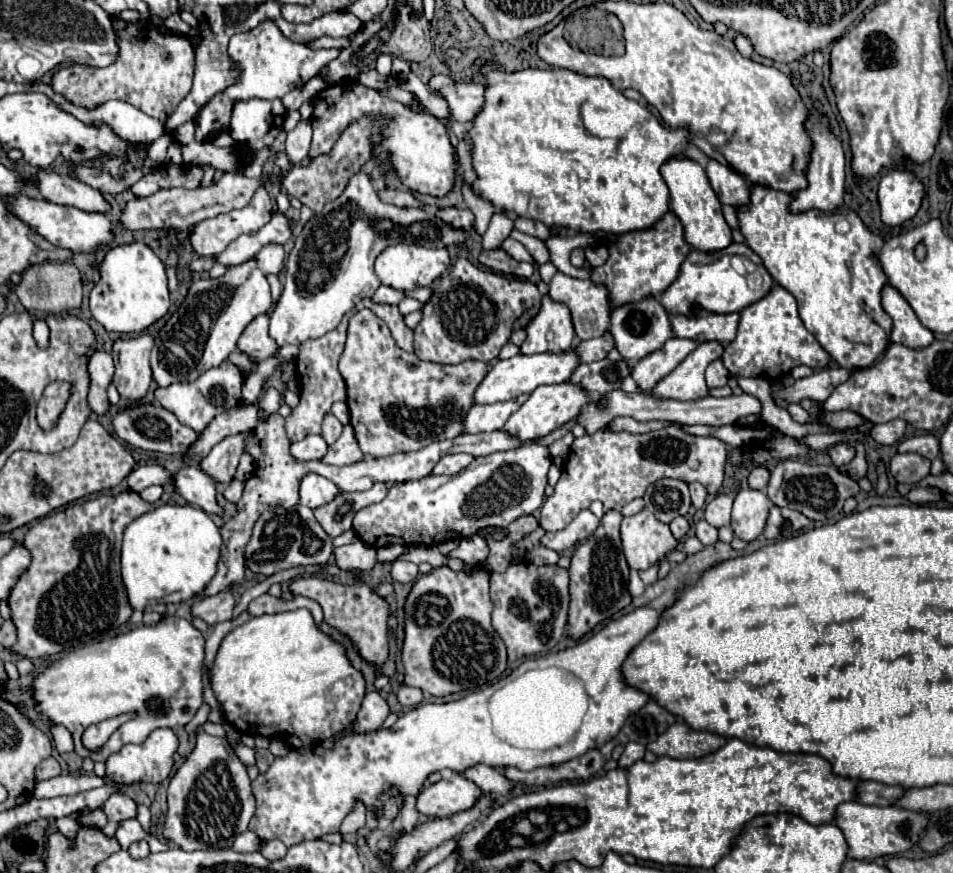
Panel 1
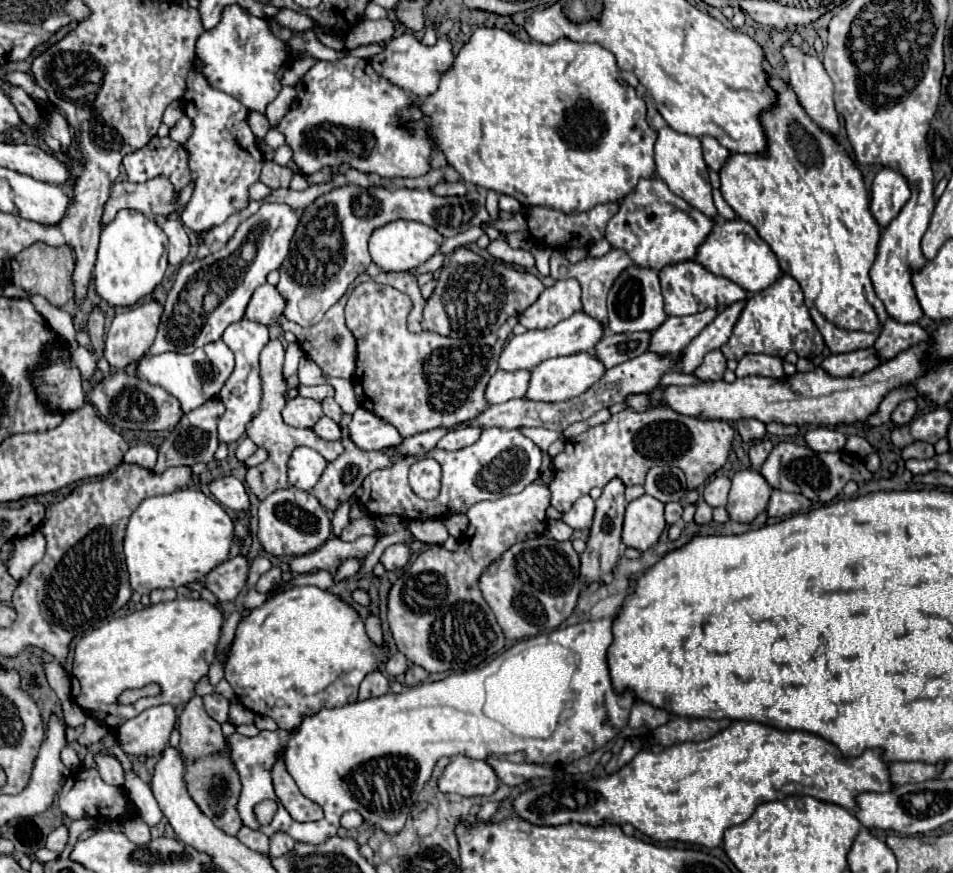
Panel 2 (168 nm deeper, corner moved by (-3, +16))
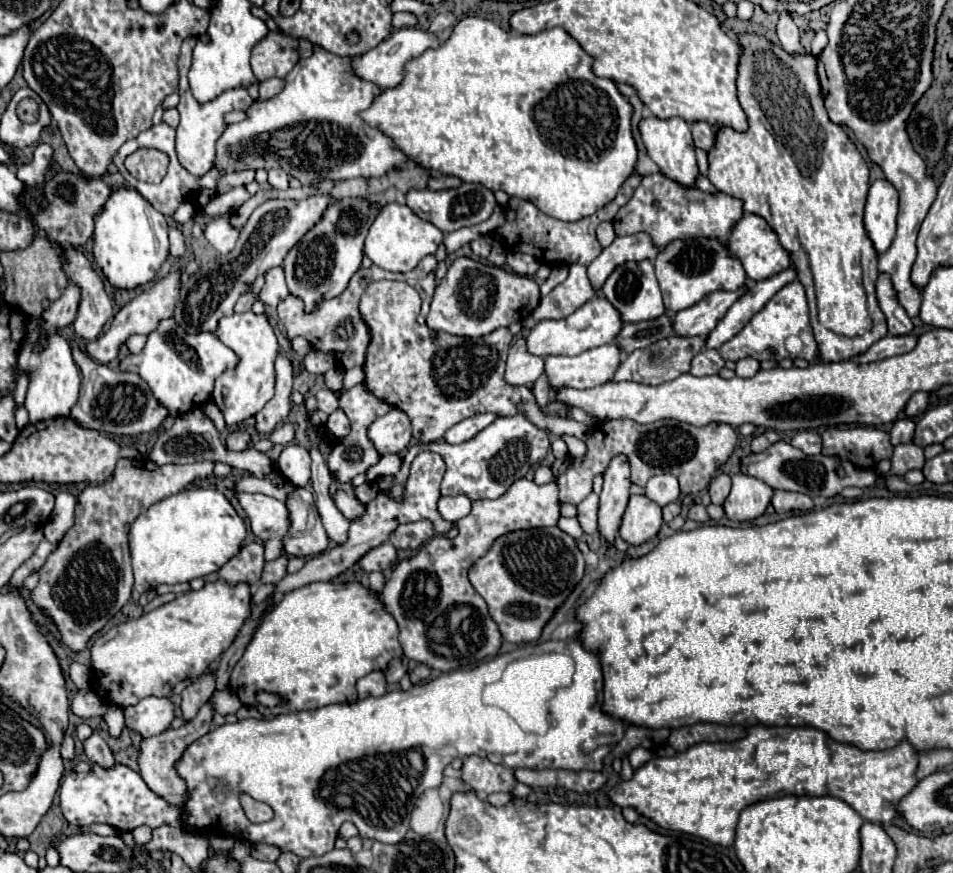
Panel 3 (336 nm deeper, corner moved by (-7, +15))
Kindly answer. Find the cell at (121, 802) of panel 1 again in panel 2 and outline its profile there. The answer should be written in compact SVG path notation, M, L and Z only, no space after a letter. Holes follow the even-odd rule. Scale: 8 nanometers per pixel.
M97 754L95 760L97 760L97 770L99 770L101 778L111 786L123 788L125 772L123 772L123 766L119 764L119 760L109 756L109 754Z

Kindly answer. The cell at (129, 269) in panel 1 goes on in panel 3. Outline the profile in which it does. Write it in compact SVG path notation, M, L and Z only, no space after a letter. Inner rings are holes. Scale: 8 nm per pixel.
M123 185L111 187L103 211L95 217L93 231L93 255L109 283L119 289L135 289L149 283L169 255L167 229L165 221L165 235L155 233L149 219L149 203L135 189L127 189Z

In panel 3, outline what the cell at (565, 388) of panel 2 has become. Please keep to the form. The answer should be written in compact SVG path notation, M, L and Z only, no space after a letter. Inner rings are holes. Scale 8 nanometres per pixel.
M607 343L587 349L575 357L549 355L545 357L545 371L551 387L569 385L575 389L591 389L613 379L621 357L621 347L617 343Z

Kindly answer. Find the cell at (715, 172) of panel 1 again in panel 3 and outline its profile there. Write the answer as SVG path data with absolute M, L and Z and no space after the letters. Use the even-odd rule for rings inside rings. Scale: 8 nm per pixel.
M695 121L695 123L691 123L689 127L691 127L691 133L693 133L693 143L695 143L695 147L709 151L709 149L713 147L715 127L711 127L711 125L705 123L705 121Z

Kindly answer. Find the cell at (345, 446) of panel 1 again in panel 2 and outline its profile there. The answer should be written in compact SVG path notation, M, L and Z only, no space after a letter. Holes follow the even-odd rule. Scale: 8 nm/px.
M357 408L347 426L349 438L361 450L383 450L401 442L399 432L365 408Z

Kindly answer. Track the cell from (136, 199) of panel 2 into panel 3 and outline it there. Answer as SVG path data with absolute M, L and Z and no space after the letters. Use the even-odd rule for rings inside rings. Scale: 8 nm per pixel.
M57 171L43 185L43 197L45 197L47 207L33 217L33 225L39 231L45 231L47 239L77 247L77 245L85 245L91 239L93 215L101 211L101 205L105 205L105 197L109 197L109 187L107 183L93 177L81 177L75 173Z

